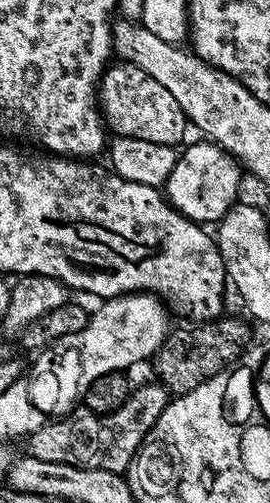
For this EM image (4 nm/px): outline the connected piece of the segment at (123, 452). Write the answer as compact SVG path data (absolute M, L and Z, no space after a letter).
M150 381L146 387L134 386L123 406L106 415L97 415L83 405L74 406L68 415L54 418L37 432L31 432L27 437L27 453L39 457L39 461L59 461L83 469L103 469L116 475L128 472L141 442L170 401L170 392L160 383Z

